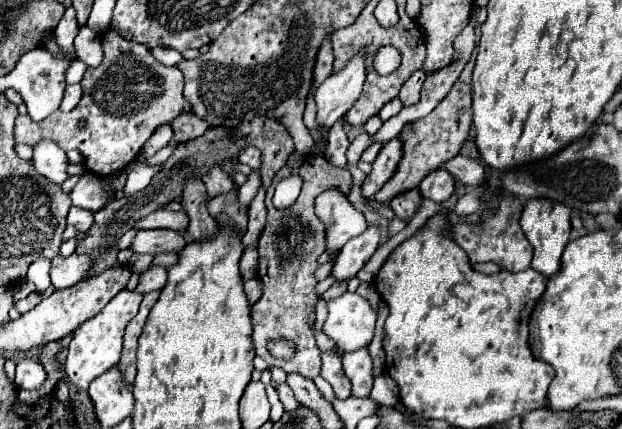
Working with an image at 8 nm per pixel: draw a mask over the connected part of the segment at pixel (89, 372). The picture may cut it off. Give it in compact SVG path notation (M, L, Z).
M124 289L98 315L94 315L88 321L84 321L74 331L72 341L70 341L70 349L68 349L68 359L66 359L66 373L68 373L68 379L76 387L88 389L88 385L96 377L100 377L102 373L106 373L108 369L112 369L120 361L126 323L138 313L138 307L140 307L142 297L144 295L136 295L136 291Z

